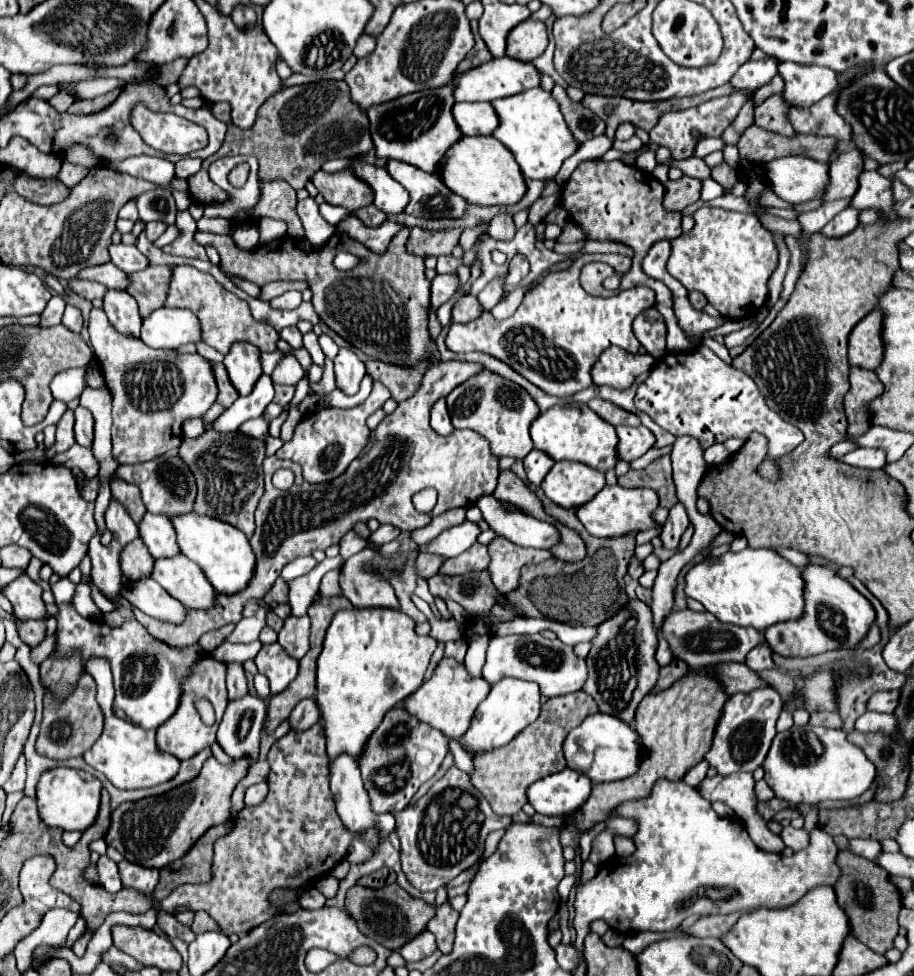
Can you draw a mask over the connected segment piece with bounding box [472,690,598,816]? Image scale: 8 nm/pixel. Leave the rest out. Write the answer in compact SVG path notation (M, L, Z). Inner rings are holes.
M576 692L572 696L560 696L550 698L546 704L542 704L542 712L534 724L530 724L512 744L506 744L504 748L496 748L496 752L484 752L484 756L474 758L474 774L472 784L482 792L482 796L490 802L492 810L500 816L514 816L522 810L526 800L526 788L554 772L560 772L566 768L566 760L562 756L562 742L568 736L572 728L576 728L588 714L598 712L596 702L586 692Z

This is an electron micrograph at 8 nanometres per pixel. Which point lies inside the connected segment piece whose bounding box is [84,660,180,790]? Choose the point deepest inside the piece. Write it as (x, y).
(127, 755)

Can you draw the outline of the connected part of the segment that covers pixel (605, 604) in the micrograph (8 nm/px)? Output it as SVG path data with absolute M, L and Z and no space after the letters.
M516 460L512 464L512 472L518 478L522 478L522 482L526 482L526 486L532 492L536 492L536 496L544 504L546 514L560 520L568 528L578 530L578 534L582 536L586 544L588 554L580 562L564 562L558 558L550 558L540 564L526 564L520 572L520 586L512 590L510 594L506 594L508 602L516 606L520 616L528 616L528 618L548 618L548 620L556 620L564 624L574 624L574 626L598 626L606 622L612 614L622 610L630 600L624 590L626 588L624 576L626 576L628 560L634 556L636 534L630 532L630 534L616 536L616 538L596 538L588 534L588 530L578 520L576 516L578 508L566 510L566 508L560 508L558 504L552 504L552 500L544 496L540 486L534 486L532 482L526 480L522 460Z

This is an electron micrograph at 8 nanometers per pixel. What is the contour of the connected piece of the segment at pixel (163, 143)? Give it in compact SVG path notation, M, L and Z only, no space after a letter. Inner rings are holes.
M142 102L132 108L130 124L146 144L164 154L190 154L206 146L208 134L198 124L184 124L168 114L154 114Z

